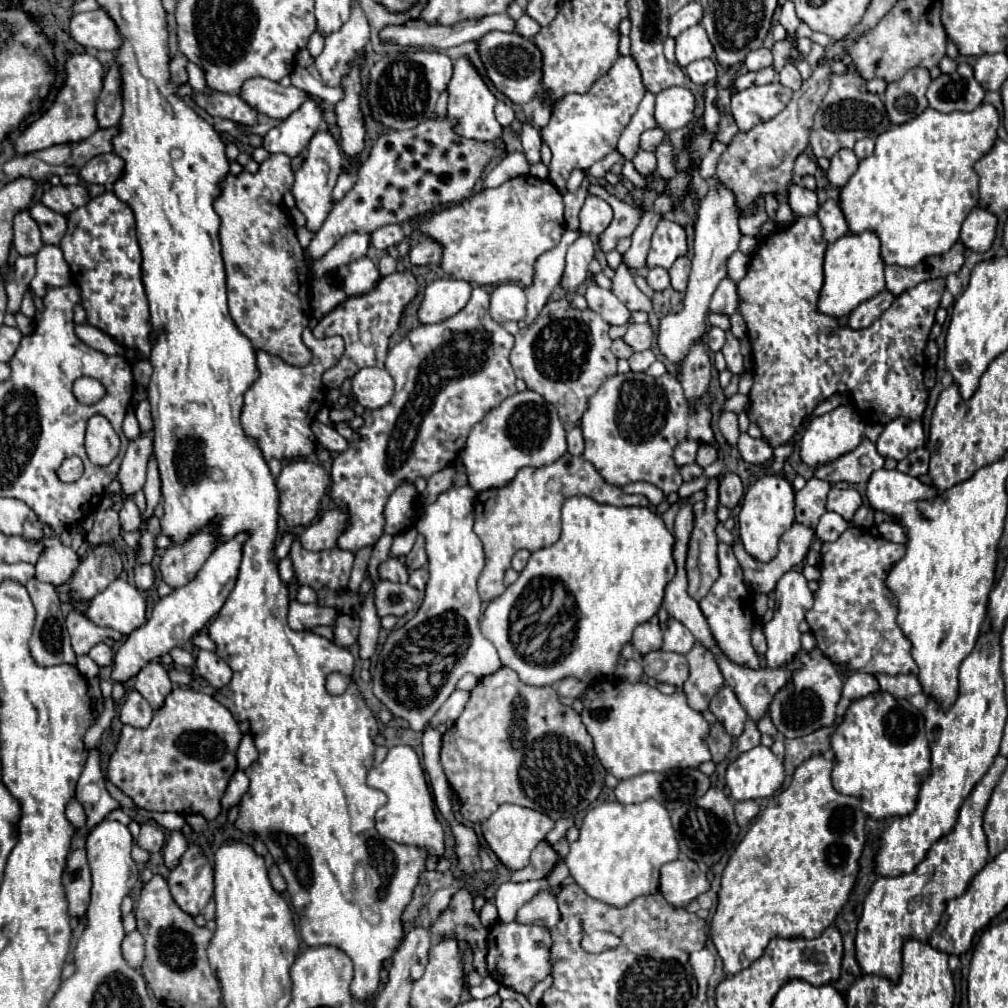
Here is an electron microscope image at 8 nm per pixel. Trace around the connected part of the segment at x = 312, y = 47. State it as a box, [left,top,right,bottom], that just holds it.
[307,31,323,57]

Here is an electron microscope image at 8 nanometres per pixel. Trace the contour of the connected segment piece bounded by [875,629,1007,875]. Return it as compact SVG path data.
M983 631L975 651L963 659L959 667L959 697L953 707L945 713L943 707L929 697L923 717L931 747L931 777L921 783L915 811L905 817L895 817L883 831L881 847L875 857L879 875L911 873L917 863L925 859L929 847L953 829L961 803L999 753L1007 721L1007 697L1001 675L1001 641L997 631Z

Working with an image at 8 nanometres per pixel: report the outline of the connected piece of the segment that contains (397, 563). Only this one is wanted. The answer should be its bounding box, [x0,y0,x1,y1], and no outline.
[379,557,409,583]

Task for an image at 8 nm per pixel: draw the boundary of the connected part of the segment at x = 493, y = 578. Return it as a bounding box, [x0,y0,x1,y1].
[475,453,649,603]

